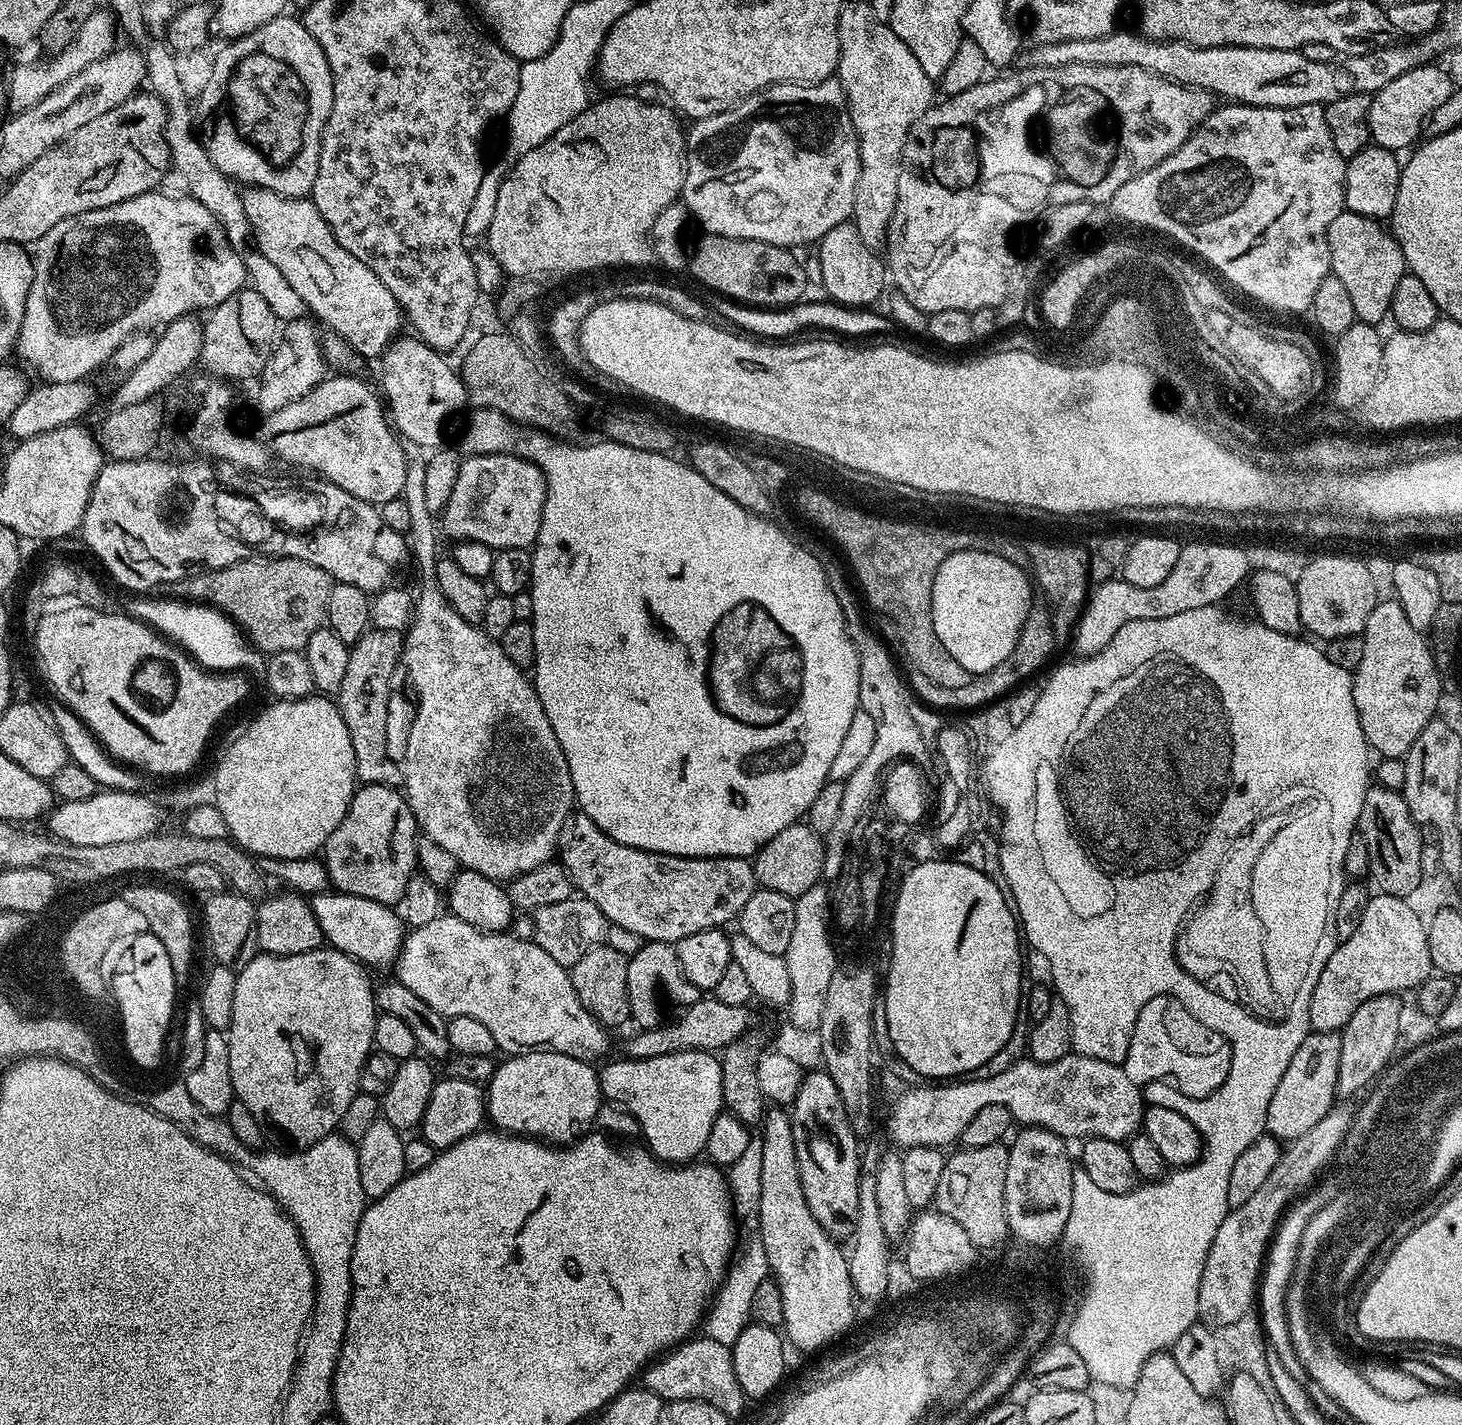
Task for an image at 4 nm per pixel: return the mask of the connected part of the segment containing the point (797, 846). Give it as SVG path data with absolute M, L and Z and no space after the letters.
M797 822L778 830L760 847L751 861L756 883L766 890L778 890L778 894L790 897L801 896L810 886L821 883L823 877L824 841L821 833L815 832L806 822Z

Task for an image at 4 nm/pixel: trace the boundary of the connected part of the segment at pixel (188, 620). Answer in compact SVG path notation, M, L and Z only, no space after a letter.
M132 596L125 602L123 613L140 620L157 632L183 648L201 667L208 671L240 672L250 670L263 673L266 667L265 655L249 642L239 625L216 608L195 601L182 601L175 598L168 600L148 600L146 596Z

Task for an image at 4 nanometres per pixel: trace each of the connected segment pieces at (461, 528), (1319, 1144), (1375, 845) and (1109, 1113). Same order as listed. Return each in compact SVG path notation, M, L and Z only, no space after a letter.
M494 452L491 456L469 456L461 459L460 469L456 472L456 481L452 484L452 489L448 492L448 501L444 504L444 526L442 522L442 532L448 536L453 536L453 541L473 540L482 542L487 548L499 550L502 548L526 548L531 549L538 538L538 530L542 522L542 510L546 502L546 486L544 485L544 475L531 460L524 460L520 456L510 456L502 452Z
M1331 1107L1316 1126L1283 1149L1278 1166L1274 1166L1270 1178L1266 1178L1255 1194L1247 1202L1242 1202L1242 1206L1231 1209L1222 1226L1218 1226L1198 1292L1198 1306L1203 1319L1213 1320L1212 1324L1219 1326L1236 1322L1242 1315L1253 1311L1258 1300L1258 1285L1268 1255L1268 1245L1276 1235L1280 1217L1288 1205L1321 1175L1319 1172L1327 1166L1328 1159L1341 1151L1344 1136L1352 1124L1353 1113L1352 1108Z
M1371 785L1363 800L1358 831L1366 839L1370 855L1369 877L1383 895L1406 898L1420 883L1424 838L1413 821L1403 793L1397 789Z
M1069 1054L1045 1064L1031 1058L1018 1058L1006 1070L993 1071L991 1075L960 1078L955 1082L928 1082L925 1088L906 1089L888 1116L888 1132L893 1142L901 1144L904 1150L918 1146L943 1149L944 1144L955 1145L966 1126L970 1126L974 1114L986 1106L1002 1106L1010 1110L1017 1125L1045 1128L1068 1142L1075 1136L1124 1142L1141 1131L1145 1093L1132 1088L1123 1072L1116 1071L1116 1064L1079 1054Z

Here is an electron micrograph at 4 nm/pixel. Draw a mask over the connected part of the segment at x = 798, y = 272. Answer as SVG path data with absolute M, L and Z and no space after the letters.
M711 234L701 235L696 249L690 252L690 272L700 284L713 288L713 293L730 300L743 302L749 306L787 306L797 303L804 295L804 287L808 284L808 276L800 265L795 251L787 248L779 248L766 242L757 240L731 240L725 236L714 236Z

